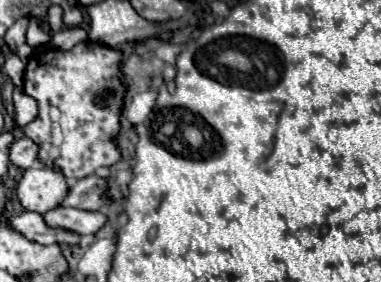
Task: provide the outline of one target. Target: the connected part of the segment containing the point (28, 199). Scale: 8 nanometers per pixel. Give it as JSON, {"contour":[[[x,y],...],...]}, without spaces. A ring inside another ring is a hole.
{"contour":[[[30,167],[20,179],[16,195],[26,211],[42,215],[48,209],[58,207],[66,197],[66,191],[66,179],[60,177],[60,173],[48,167]]]}

